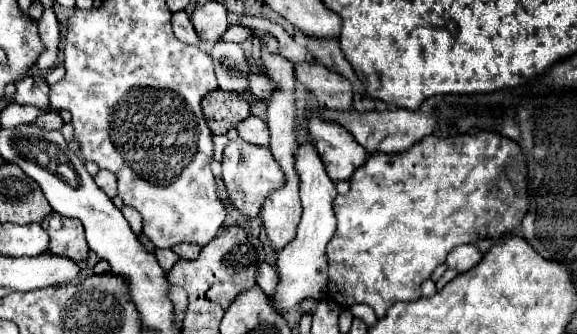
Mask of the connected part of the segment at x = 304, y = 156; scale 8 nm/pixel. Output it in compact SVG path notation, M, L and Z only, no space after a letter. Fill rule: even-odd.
M298 143L296 149L296 173L300 177L300 201L302 201L302 221L298 225L298 235L276 255L278 285L270 297L270 303L276 311L286 313L296 307L302 299L322 299L324 285L328 281L328 263L326 263L326 245L336 231L336 217L332 213L332 201L338 195L336 185L326 175L322 159L314 143Z

